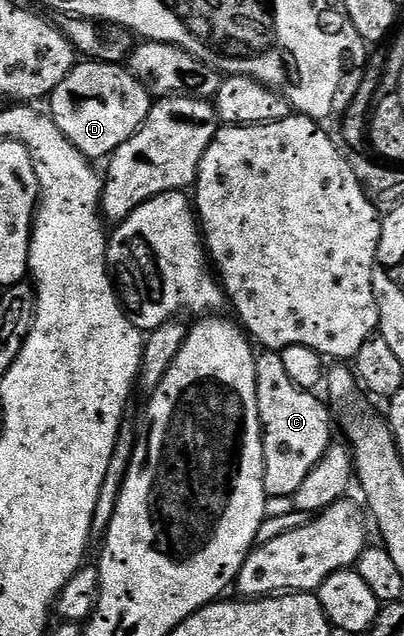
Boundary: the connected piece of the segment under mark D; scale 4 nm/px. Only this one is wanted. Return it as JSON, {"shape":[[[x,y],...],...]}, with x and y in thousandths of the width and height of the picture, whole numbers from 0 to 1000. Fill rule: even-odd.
{"shape":[[[193,96],[183,107],[139,134],[119,153],[119,179],[139,190],[149,209],[198,234],[225,253],[260,252],[280,244],[307,222],[317,222],[356,197],[376,167],[376,151],[322,113],[319,104],[297,99]]]}

